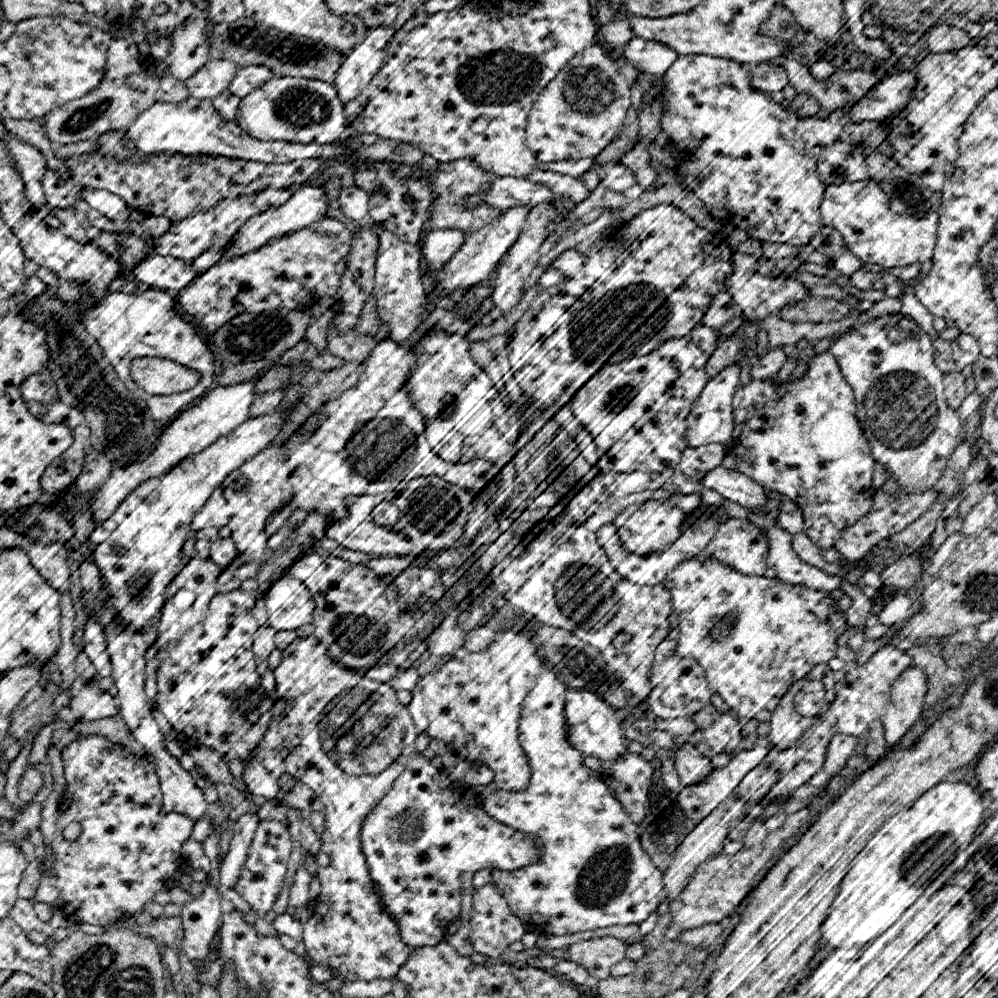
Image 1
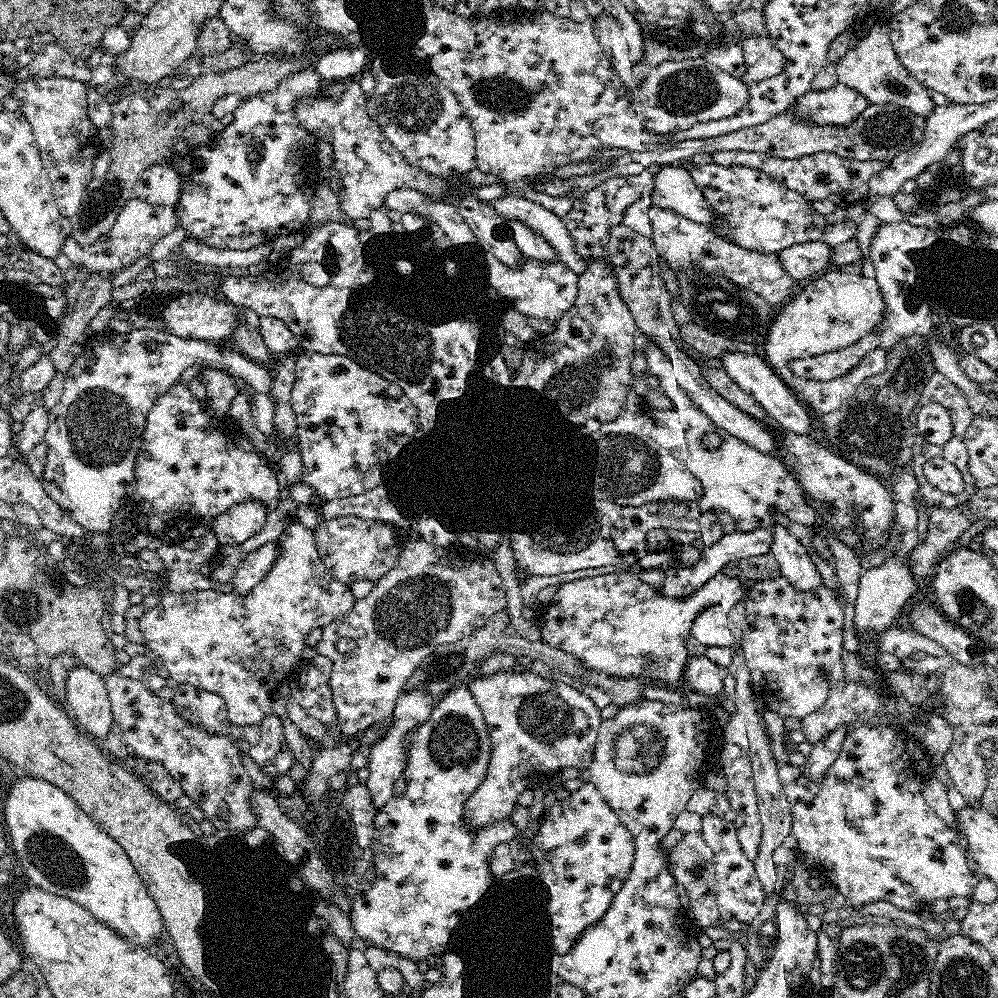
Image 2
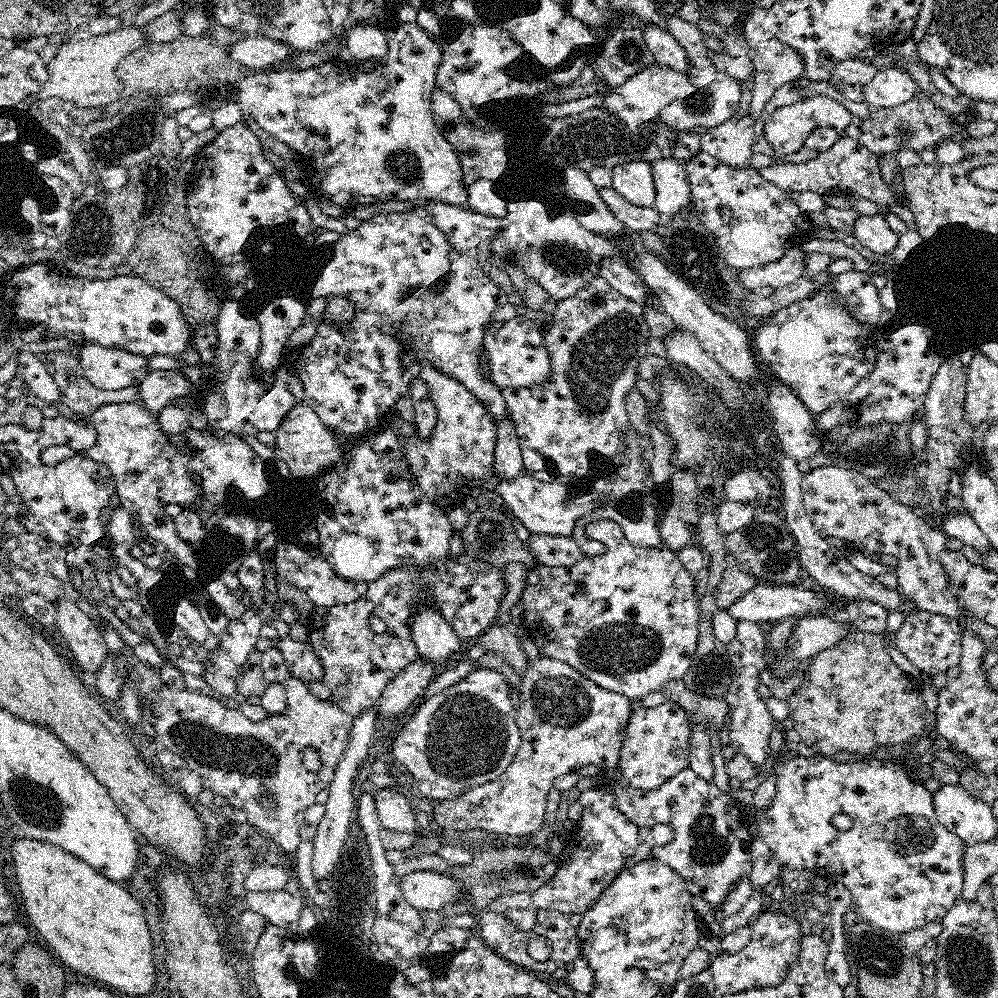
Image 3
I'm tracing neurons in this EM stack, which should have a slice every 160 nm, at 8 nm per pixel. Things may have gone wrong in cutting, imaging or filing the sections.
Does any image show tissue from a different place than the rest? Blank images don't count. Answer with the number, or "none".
none

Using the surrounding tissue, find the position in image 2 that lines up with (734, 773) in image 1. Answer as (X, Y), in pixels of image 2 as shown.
(266, 788)

